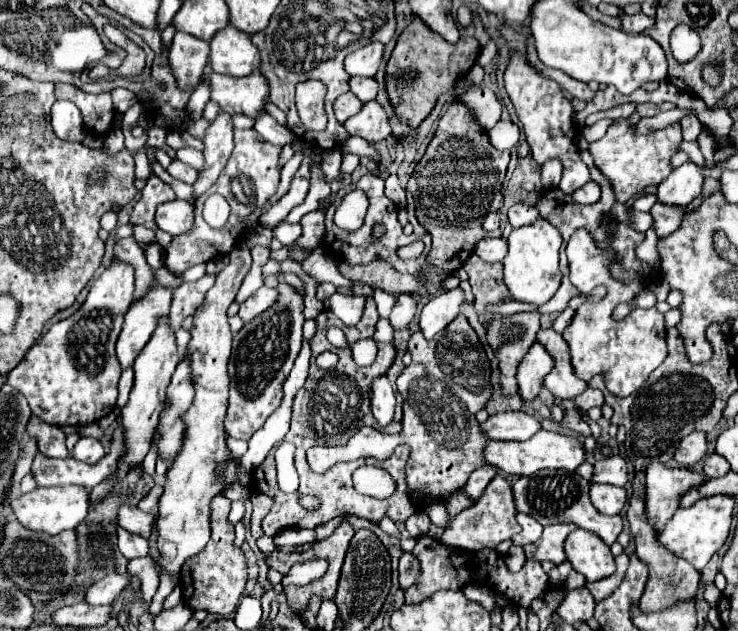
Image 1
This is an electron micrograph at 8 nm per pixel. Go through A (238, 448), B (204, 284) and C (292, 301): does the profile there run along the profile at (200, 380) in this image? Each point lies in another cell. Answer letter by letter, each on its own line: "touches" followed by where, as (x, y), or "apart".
A: touches (226, 445)
B: touches (206, 294)
C: touches (228, 385)

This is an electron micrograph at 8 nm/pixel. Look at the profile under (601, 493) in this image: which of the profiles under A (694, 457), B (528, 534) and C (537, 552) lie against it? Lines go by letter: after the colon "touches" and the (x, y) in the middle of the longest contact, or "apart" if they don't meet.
A: apart
B: apart
C: apart

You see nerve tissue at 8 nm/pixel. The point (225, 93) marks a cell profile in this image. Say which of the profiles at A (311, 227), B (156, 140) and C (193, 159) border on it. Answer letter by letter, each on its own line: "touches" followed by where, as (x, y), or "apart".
A: apart
B: apart
C: apart

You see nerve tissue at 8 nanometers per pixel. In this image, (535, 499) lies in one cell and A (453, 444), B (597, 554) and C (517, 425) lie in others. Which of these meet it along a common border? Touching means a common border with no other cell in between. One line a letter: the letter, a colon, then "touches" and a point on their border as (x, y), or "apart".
A: apart
B: touches (595, 534)
C: apart

